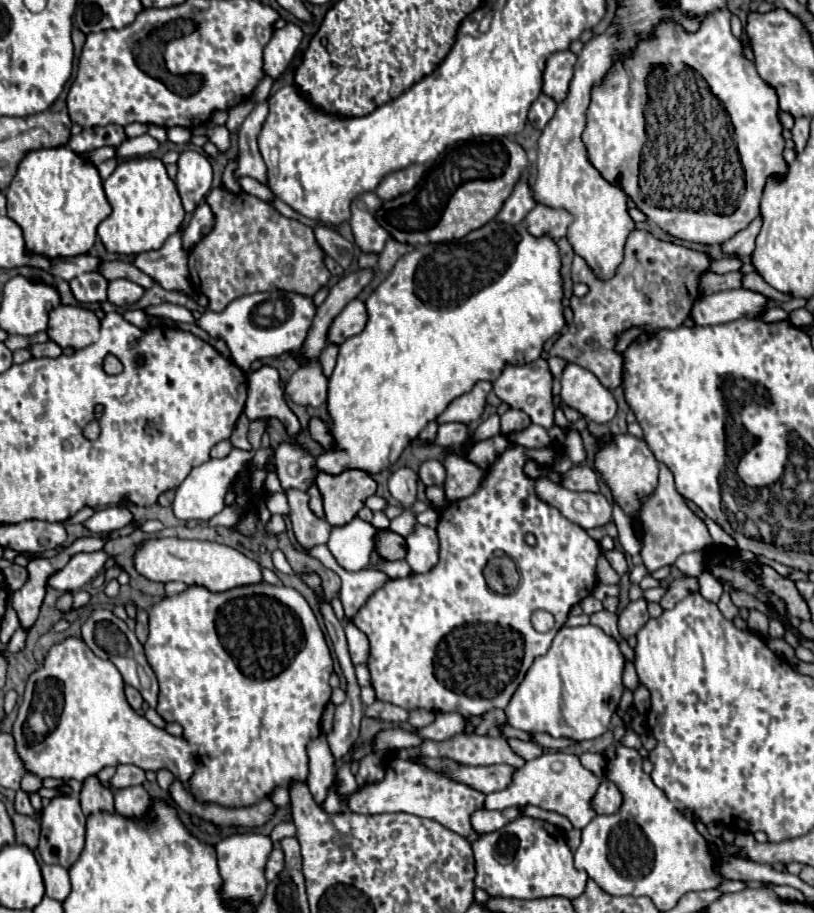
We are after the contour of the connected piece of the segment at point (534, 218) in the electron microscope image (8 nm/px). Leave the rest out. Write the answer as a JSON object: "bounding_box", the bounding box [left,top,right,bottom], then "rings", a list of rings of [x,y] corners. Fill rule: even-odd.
{"bounding_box":[525,205,571,241],"rings":[[[535,205],[533,211],[527,213],[525,225],[533,237],[551,237],[559,241],[567,233],[567,225],[571,223],[571,215],[563,209],[551,209],[545,205]]]}

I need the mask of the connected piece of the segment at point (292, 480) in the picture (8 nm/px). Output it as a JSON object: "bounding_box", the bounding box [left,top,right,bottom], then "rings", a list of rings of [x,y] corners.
{"bounding_box":[275,441,315,491],"rings":[[[285,441],[279,445],[275,451],[275,463],[283,489],[295,487],[307,491],[307,487],[315,481],[315,457],[309,449],[301,449],[295,441]]]}

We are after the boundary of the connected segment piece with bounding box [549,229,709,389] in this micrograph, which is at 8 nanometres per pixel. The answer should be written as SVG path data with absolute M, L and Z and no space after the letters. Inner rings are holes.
M637 229L626 240L623 263L611 281L599 281L581 257L573 257L571 277L573 281L583 281L589 285L589 293L585 297L571 297L569 303L573 309L573 323L569 325L567 335L563 333L553 343L549 355L557 355L567 363L577 363L589 369L607 389L619 387L623 377L623 357L613 351L617 335L635 325L645 327L647 333L683 325L691 313L691 305L699 297L699 275L707 271L707 267L707 255L675 243L659 241L651 233ZM691 283L693 293L687 287Z

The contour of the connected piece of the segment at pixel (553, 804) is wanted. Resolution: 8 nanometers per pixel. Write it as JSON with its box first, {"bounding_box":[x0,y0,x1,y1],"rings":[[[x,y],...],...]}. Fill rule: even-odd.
{"bounding_box":[485,753,601,829],"rings":[[[543,753],[541,757],[527,761],[525,767],[515,771],[513,783],[503,789],[489,793],[485,799],[485,809],[507,809],[515,805],[537,805],[547,811],[555,811],[559,815],[569,817],[575,829],[583,829],[593,817],[595,811],[591,809],[591,797],[597,791],[597,785],[601,783],[601,777],[595,777],[591,771],[587,771],[577,755],[569,753]]]}

